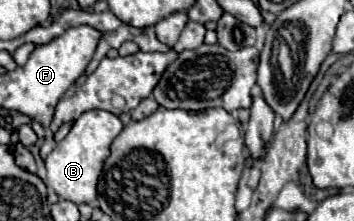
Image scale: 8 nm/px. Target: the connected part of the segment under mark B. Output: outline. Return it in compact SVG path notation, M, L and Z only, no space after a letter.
M87 111L83 113L69 135L57 143L57 147L45 159L47 167L47 185L55 189L61 199L73 203L93 203L97 197L97 179L103 169L105 159L109 157L111 141L121 133L123 123L115 113L109 111Z

